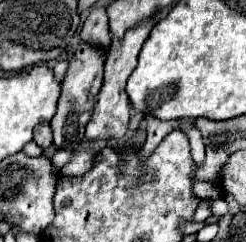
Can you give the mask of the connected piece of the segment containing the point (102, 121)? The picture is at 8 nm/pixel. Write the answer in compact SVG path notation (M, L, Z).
M150 16L146 18L146 22L140 22L138 26L134 26L134 30L126 30L122 42L112 42L110 52L108 52L108 60L106 60L106 74L104 74L104 86L98 94L98 104L94 108L94 114L86 126L86 140L94 142L94 140L112 140L112 138L124 138L126 130L128 130L128 120L130 120L130 102L128 96L124 92L128 74L136 68L138 62L138 54L142 44L148 40L150 30L154 28L156 18Z

